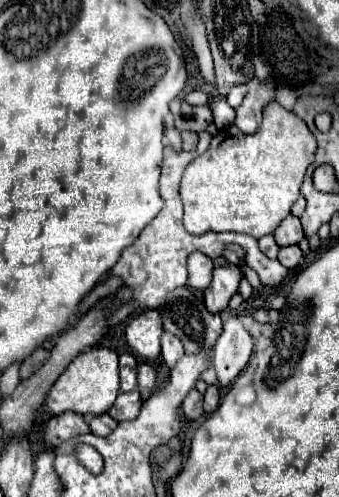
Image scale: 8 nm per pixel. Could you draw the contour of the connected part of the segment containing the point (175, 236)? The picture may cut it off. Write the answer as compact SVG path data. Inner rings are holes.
M200 133L200 141L198 147L194 151L180 151L176 153L172 147L164 147L164 161L162 161L162 175L160 175L160 197L164 201L162 211L154 217L154 221L150 225L144 227L144 231L138 235L138 239L134 241L134 245L130 245L128 249L124 249L122 257L118 259L118 263L114 265L114 269L110 269L110 275L118 275L124 281L124 287L128 287L132 291L132 299L130 303L134 305L134 309L158 309L164 299L166 293L182 287L186 283L186 259L192 251L200 251L204 255L208 255L210 259L216 259L222 255L222 249L228 243L236 243L246 251L246 263L256 271L256 273L270 273L270 277L260 277L262 285L278 285L284 275L288 273L288 269L284 265L280 265L278 259L268 259L260 249L258 249L258 239L244 235L244 233L204 233L204 235L190 235L184 231L182 225L182 201L178 195L178 187L180 187L180 177L186 169L186 165L198 157L200 153L204 153L210 145L210 135L208 133Z

